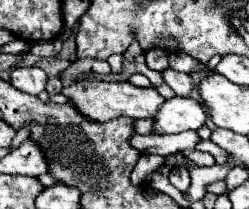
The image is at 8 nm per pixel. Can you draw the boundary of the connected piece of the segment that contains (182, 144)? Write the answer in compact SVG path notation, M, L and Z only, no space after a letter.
M185 131L177 135L137 135L133 133L129 137L129 145L133 145L137 151L153 153L153 155L173 155L175 151L183 149L195 149L199 143L199 135L195 131Z

